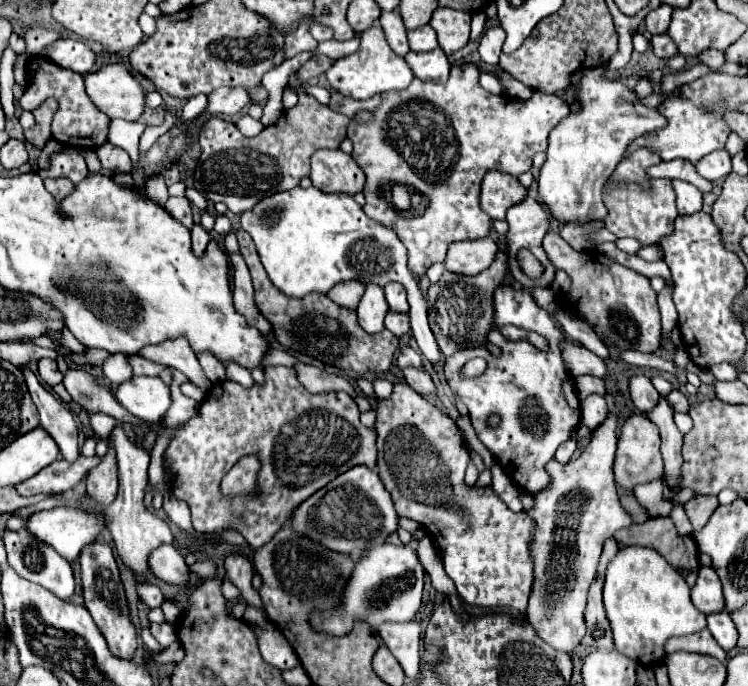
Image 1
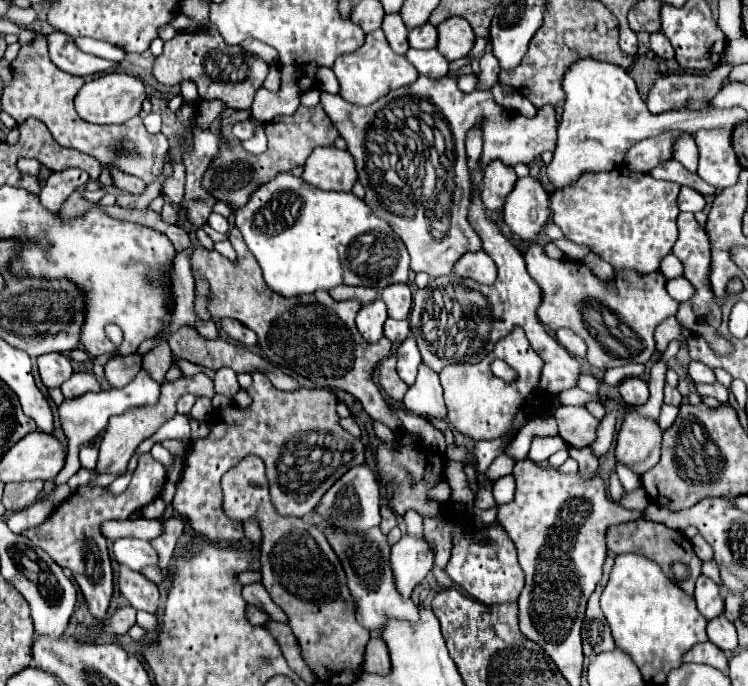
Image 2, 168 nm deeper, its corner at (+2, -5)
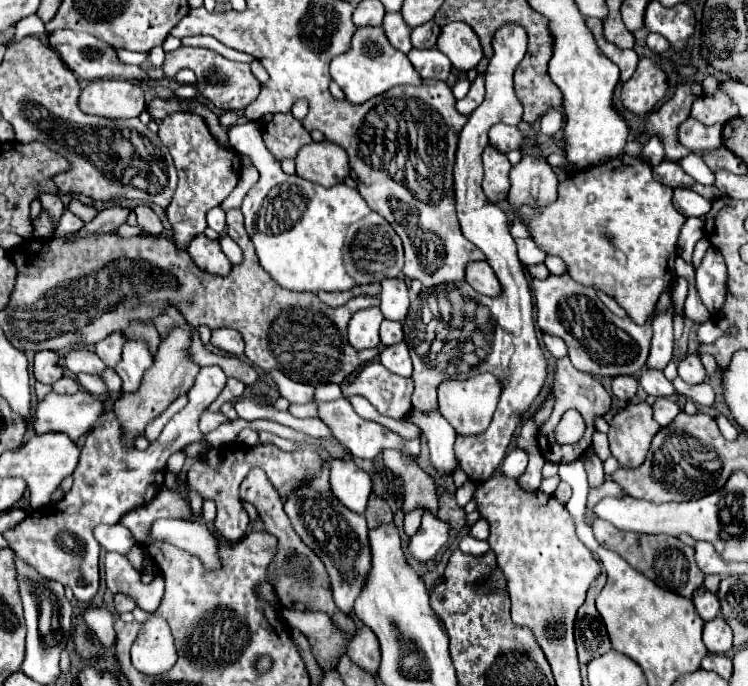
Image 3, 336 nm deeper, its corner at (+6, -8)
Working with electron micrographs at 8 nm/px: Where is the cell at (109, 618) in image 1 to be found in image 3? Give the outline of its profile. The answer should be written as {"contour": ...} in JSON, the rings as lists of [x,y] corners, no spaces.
{"contour":[[[220,366],[202,368],[196,376],[194,386],[186,392],[188,404],[168,422],[160,438],[154,440],[146,450],[126,448],[122,444],[124,428],[116,418],[104,420],[98,426],[94,426],[86,434],[80,462],[74,472],[72,490],[60,502],[52,502],[44,508],[34,510],[16,528],[10,528],[2,534],[8,540],[8,546],[14,550],[14,554],[28,566],[32,566],[40,576],[70,586],[76,600],[88,604],[98,592],[100,584],[100,544],[96,544],[94,540],[94,526],[116,524],[126,512],[140,508],[156,496],[164,482],[166,460],[174,452],[182,450],[186,444],[202,440],[198,420],[202,412],[224,390],[226,380],[228,376]]]}

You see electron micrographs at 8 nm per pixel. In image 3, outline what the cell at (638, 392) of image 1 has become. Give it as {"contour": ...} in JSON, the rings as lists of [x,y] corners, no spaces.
{"contour":[[[614,376],[612,378],[612,392],[620,400],[634,398],[636,388],[638,388],[638,380],[634,376]]]}

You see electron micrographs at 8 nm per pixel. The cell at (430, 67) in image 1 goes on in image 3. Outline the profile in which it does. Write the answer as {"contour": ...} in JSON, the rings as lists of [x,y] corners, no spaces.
{"contour":[[[412,48],[408,52],[408,60],[412,62],[412,66],[418,70],[418,74],[422,78],[446,80],[450,70],[452,70],[452,64],[450,64],[448,56],[438,52],[438,48],[428,48],[428,50]]]}

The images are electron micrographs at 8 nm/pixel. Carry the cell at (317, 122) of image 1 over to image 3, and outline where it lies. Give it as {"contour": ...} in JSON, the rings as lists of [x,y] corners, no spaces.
{"contour":[[[274,114],[274,118],[262,126],[262,138],[264,138],[264,144],[266,148],[278,158],[278,160],[284,160],[284,158],[296,158],[296,152],[304,146],[304,144],[310,144],[312,138],[310,134],[304,130],[302,122],[296,120],[292,114]]]}

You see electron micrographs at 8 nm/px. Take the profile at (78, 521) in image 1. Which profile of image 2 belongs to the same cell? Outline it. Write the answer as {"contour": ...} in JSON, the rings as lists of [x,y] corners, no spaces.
{"contour":[[[146,517],[126,521],[104,521],[100,525],[100,533],[110,541],[116,541],[116,537],[136,537],[152,541],[162,533],[162,521]]]}

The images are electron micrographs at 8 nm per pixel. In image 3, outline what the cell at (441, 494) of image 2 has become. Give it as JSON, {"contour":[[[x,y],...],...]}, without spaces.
{"contour":[[[416,508],[416,510],[412,510],[410,514],[406,514],[406,518],[404,518],[404,532],[406,532],[408,536],[412,536],[412,534],[420,528],[422,510],[424,510],[424,508]]]}

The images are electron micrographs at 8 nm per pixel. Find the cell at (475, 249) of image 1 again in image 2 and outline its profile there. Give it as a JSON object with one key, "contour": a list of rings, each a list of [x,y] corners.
{"contour":[[[484,251],[464,253],[464,257],[460,257],[454,265],[454,273],[484,285],[492,285],[496,281],[496,263]]]}

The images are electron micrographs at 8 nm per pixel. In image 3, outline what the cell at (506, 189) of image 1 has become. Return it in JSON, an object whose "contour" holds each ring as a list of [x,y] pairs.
{"contour":[[[488,144],[484,154],[482,154],[482,160],[484,160],[484,182],[482,182],[482,188],[484,188],[486,198],[490,202],[506,200],[508,184],[510,184],[508,172],[510,172],[510,166],[512,166],[508,162],[506,154],[500,152],[498,148],[494,148],[492,144]]]}

